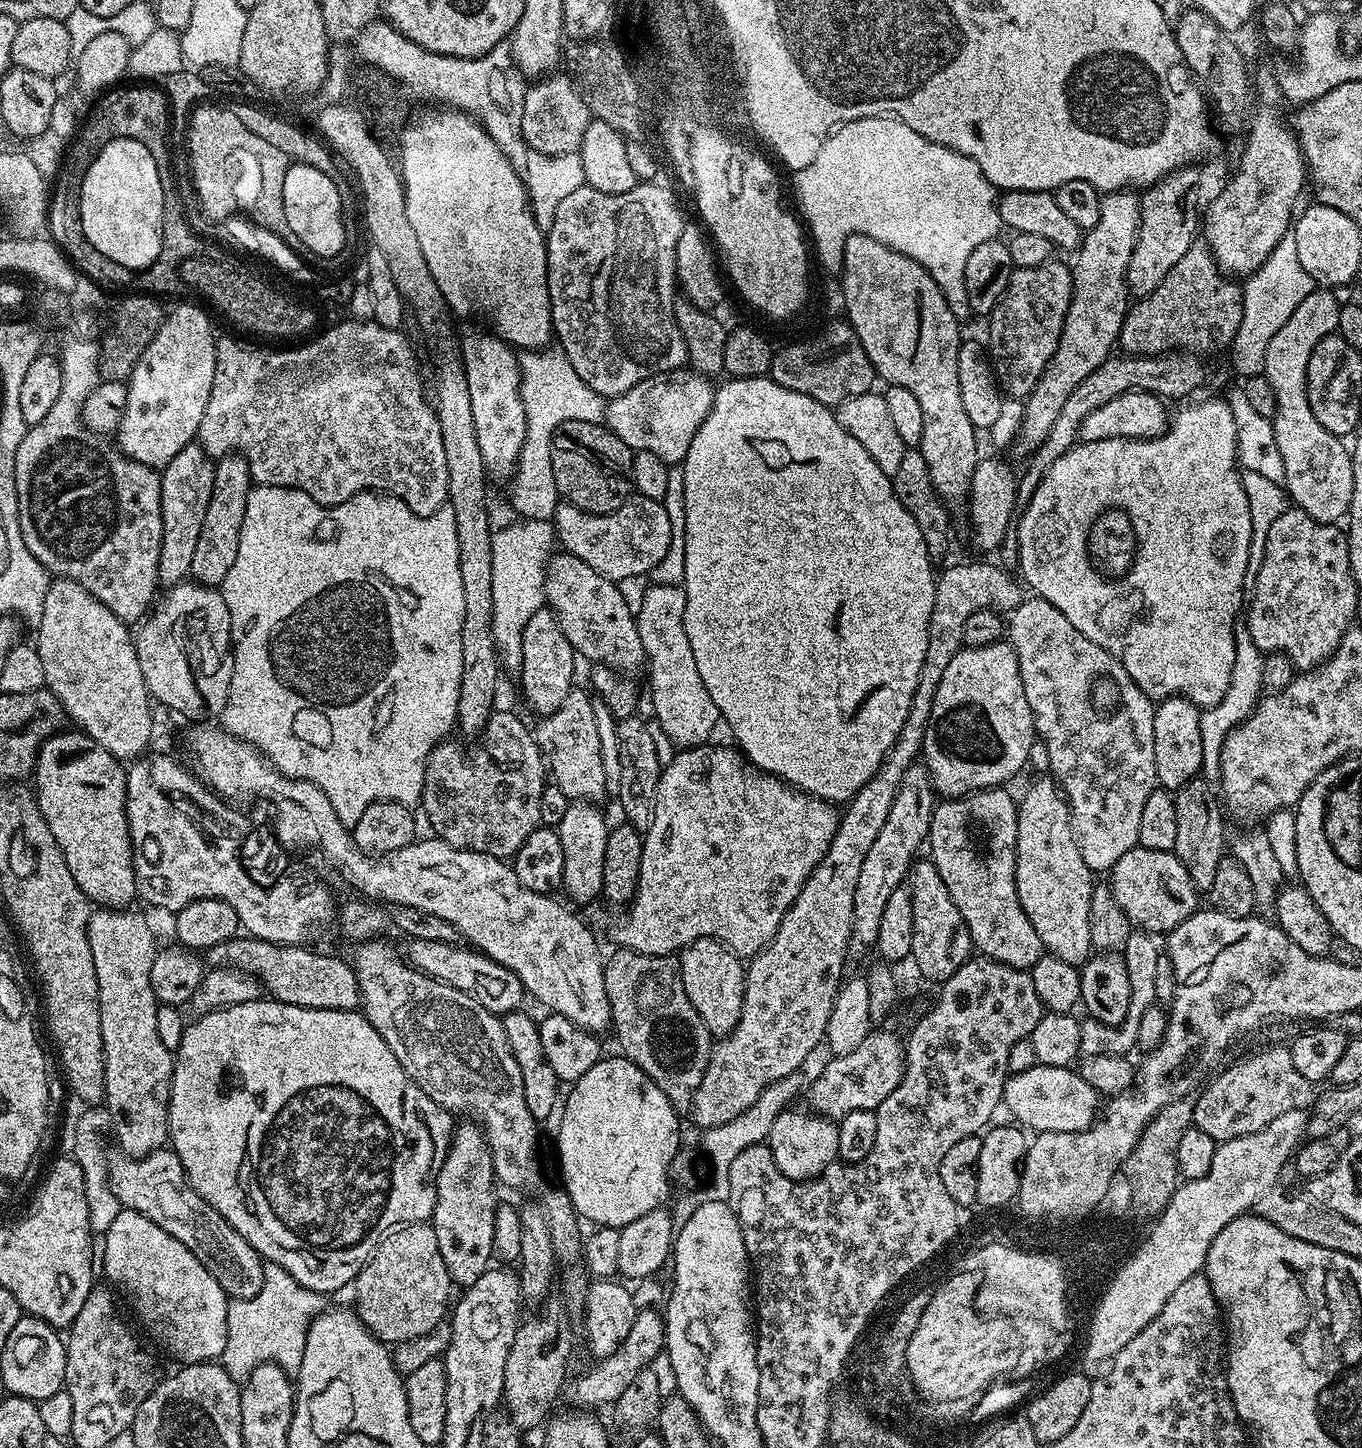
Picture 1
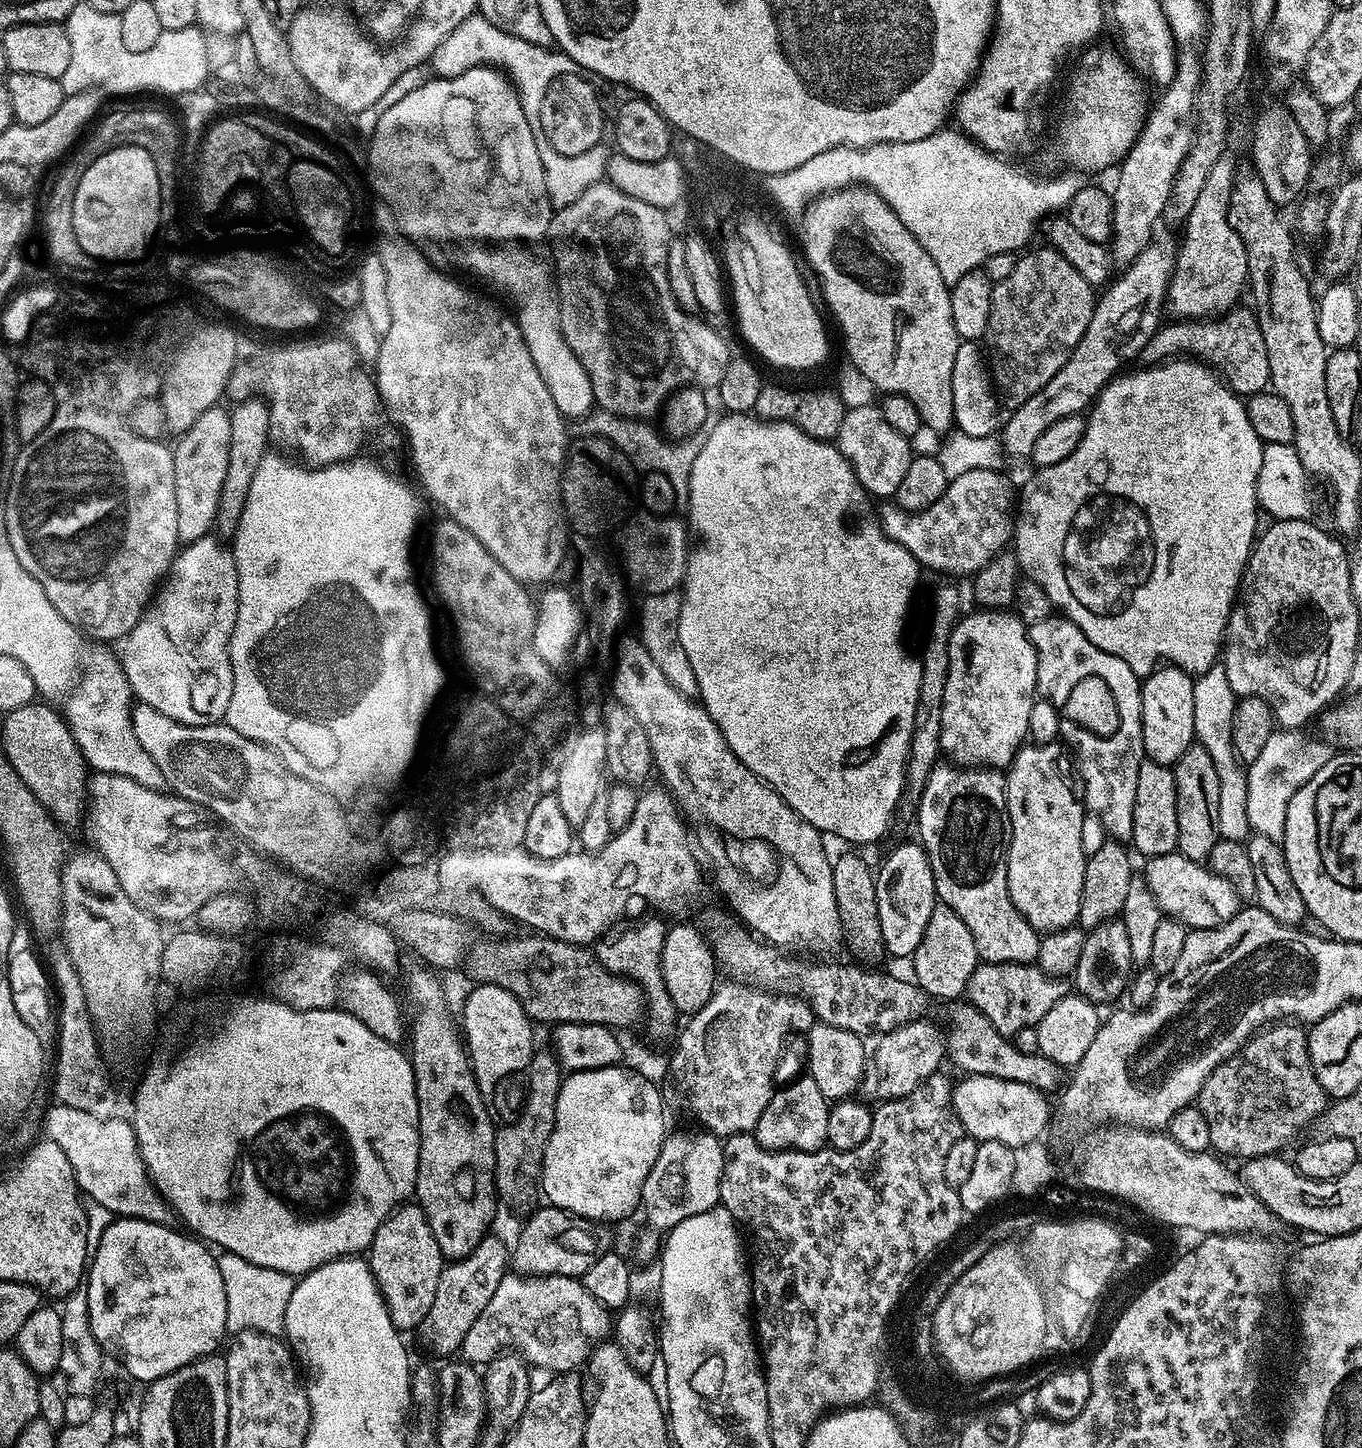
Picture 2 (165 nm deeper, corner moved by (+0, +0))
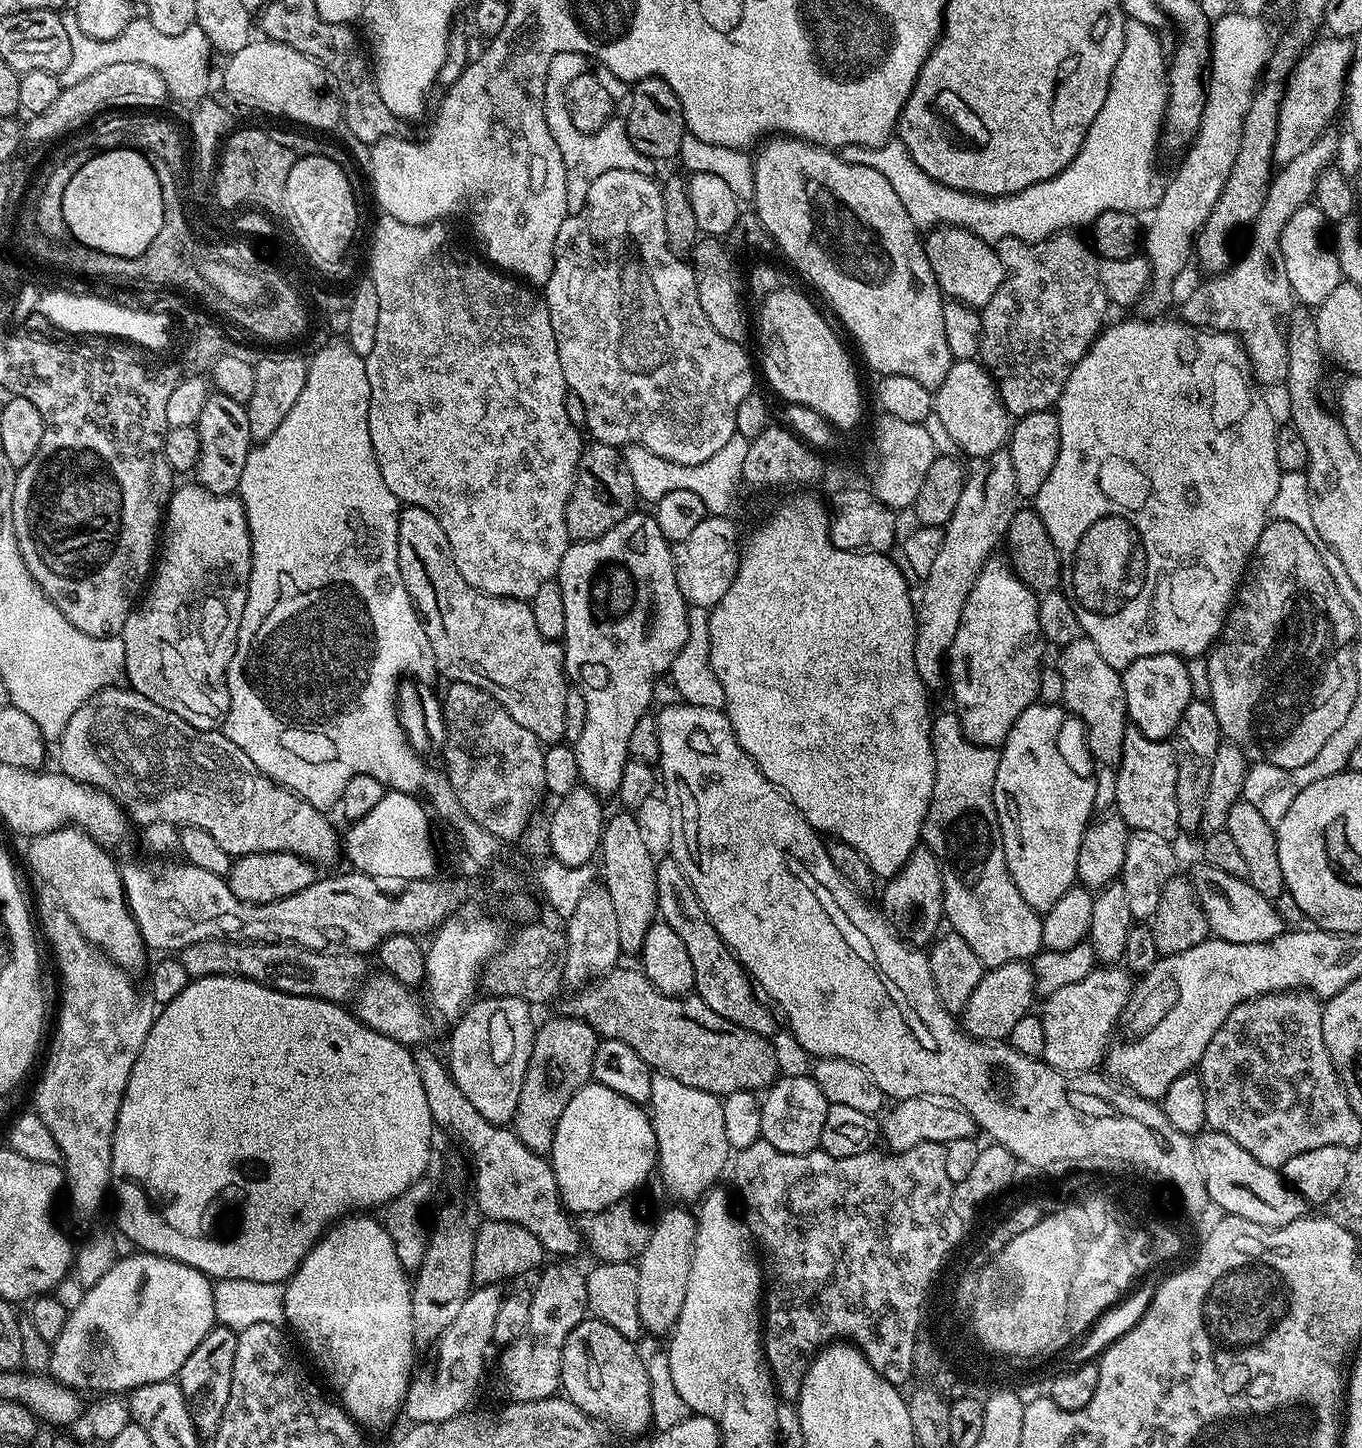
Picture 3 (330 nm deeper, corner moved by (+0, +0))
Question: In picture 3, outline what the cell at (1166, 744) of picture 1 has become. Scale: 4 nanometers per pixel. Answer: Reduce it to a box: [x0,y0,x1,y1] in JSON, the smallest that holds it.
[1122,654,1194,741]

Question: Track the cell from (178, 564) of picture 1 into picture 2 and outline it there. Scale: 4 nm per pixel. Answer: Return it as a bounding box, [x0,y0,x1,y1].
[172,406,230,545]

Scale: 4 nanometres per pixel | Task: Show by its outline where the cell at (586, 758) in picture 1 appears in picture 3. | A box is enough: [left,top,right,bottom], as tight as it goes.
[398,504,570,745]

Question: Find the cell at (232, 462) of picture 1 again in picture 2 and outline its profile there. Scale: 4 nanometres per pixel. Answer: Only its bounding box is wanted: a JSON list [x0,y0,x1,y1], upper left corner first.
[214,398,270,538]

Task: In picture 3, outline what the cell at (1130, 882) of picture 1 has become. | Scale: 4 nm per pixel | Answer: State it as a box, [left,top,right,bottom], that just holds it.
[1190,862,1286,944]

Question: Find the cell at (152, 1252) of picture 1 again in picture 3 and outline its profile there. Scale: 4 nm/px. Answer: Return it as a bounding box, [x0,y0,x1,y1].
[47,1250,217,1394]

